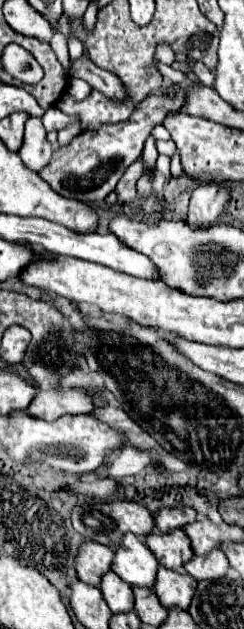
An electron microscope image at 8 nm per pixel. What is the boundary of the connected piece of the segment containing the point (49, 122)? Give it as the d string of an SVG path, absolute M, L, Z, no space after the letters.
M50 108L44 116L42 116L42 122L44 122L44 128L50 132L50 130L62 130L74 122L79 122L78 116L69 116L68 114L62 114L58 108Z

